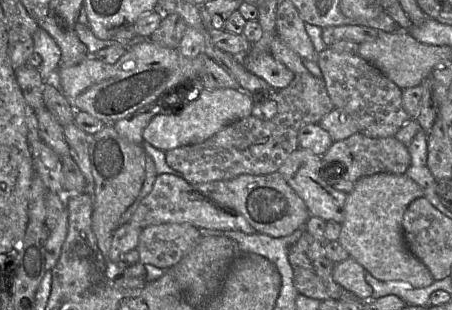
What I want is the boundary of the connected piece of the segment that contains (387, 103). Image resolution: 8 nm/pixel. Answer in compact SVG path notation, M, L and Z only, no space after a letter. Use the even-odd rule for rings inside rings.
M328 47L317 55L317 64L335 109L346 112L362 134L370 138L394 137L410 120L402 106L402 90L358 54L340 53Z

